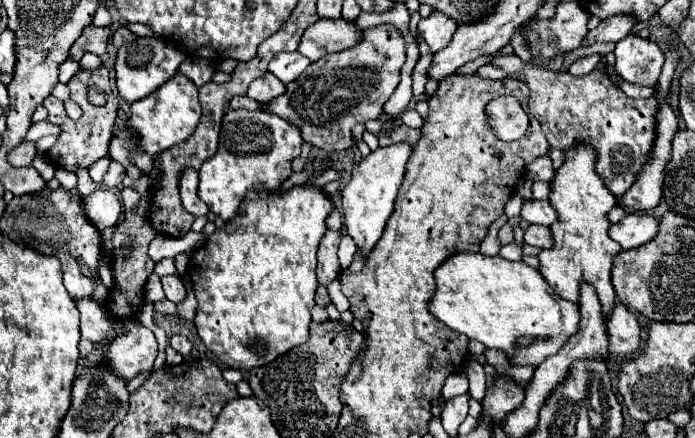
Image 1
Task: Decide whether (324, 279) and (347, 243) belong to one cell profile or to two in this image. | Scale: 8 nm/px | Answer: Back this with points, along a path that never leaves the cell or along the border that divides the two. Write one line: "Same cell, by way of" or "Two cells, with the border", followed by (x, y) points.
Two cells, with the border (342, 235), (342, 239), (340, 240), (338, 246), (338, 258), (342, 270)

